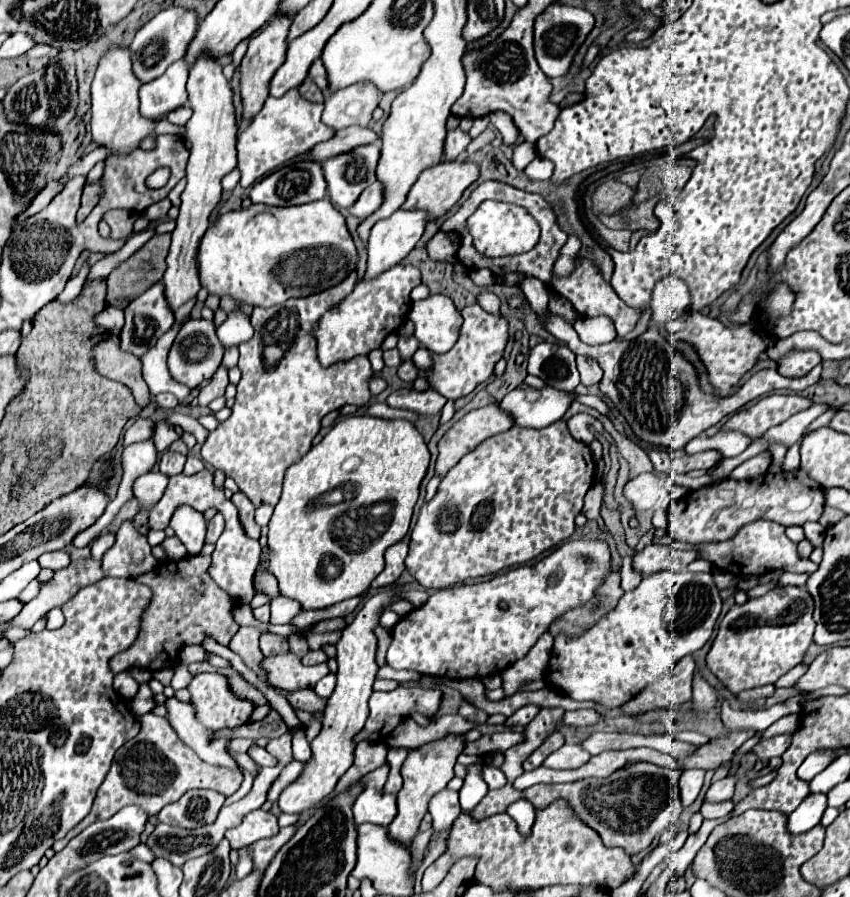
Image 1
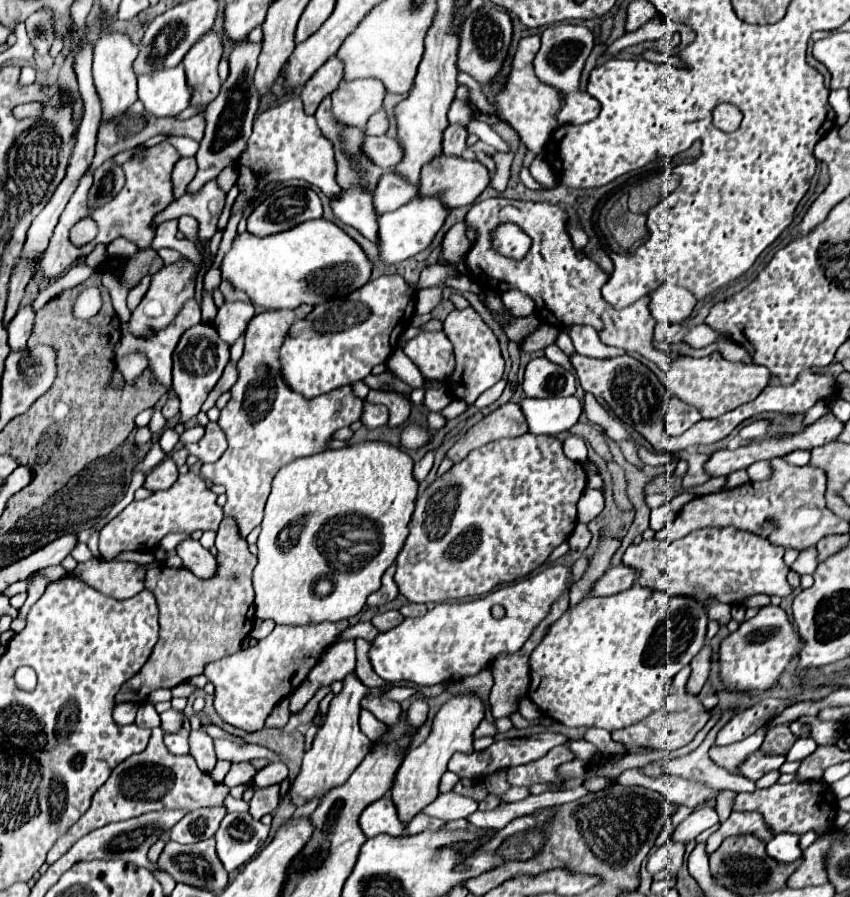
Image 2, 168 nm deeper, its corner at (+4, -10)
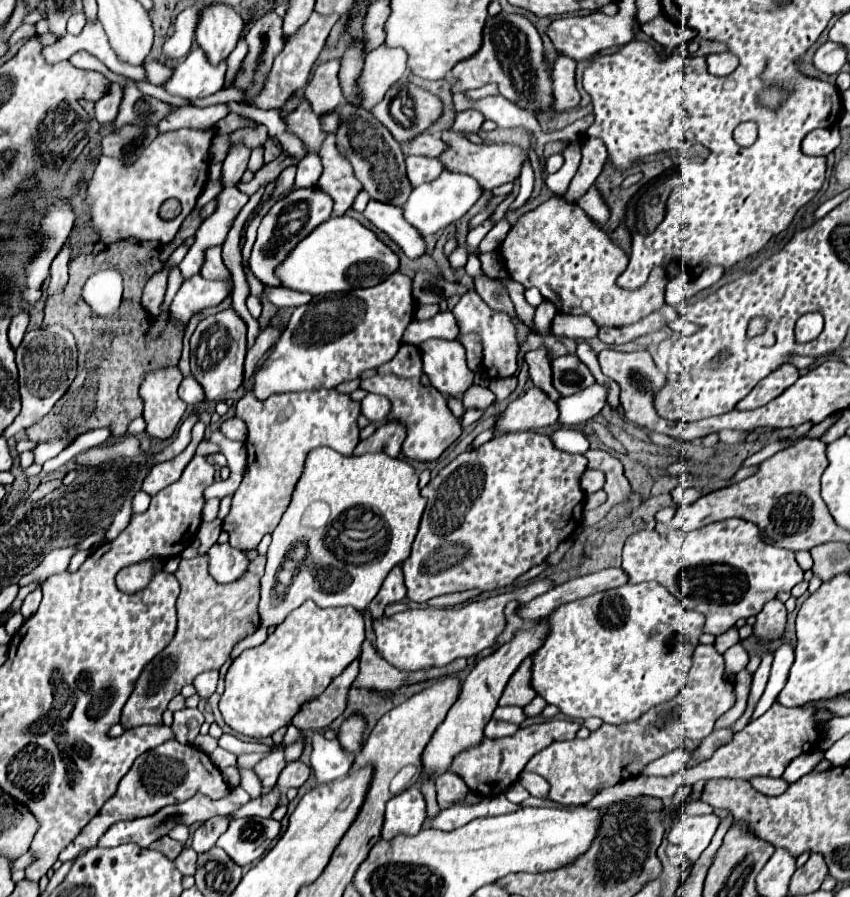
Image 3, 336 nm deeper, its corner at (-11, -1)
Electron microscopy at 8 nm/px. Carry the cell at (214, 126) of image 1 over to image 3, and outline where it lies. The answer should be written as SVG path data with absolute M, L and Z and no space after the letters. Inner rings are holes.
M214 4L202 10L196 28L196 42L206 52L210 64L220 64L236 48L242 38L244 20L234 8L224 4Z

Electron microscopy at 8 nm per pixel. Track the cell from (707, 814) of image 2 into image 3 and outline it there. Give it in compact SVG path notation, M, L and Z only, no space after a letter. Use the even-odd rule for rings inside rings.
M716 812L706 816L684 816L676 826L672 826L668 840L680 846L684 856L688 856L688 860L694 864L710 844L718 824L720 816Z

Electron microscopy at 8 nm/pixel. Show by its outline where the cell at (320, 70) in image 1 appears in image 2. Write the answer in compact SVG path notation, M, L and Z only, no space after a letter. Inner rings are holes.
M325 97L323 103L319 105L317 113L315 113L315 119L319 123L319 129L321 133L331 141L333 145L333 151L335 151L335 161L337 161L337 173L335 173L335 181L337 185L347 191L349 187L363 187L365 191L373 193L375 187L377 187L377 181L381 179L383 175L383 169L377 167L365 153L363 153L363 139L365 139L365 131L361 131L359 127L347 127L343 123L339 123L335 117L333 117L333 111L331 111L331 97Z

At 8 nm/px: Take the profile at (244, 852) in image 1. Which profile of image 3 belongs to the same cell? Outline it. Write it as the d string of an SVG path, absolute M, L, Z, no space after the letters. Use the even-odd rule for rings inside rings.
M314 732L318 738L312 738L310 766L318 784L328 784L338 778L344 778L354 762L354 756L346 754L338 740L322 738L322 732Z

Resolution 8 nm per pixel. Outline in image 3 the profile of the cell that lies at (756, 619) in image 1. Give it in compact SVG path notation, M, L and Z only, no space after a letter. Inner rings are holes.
M774 598L766 602L762 612L756 616L754 636L760 640L760 644L770 644L774 638L784 634L786 622L788 622L788 612L784 602Z

